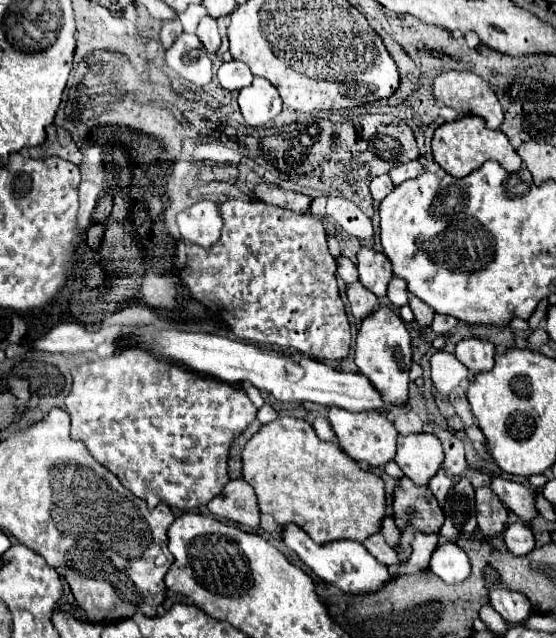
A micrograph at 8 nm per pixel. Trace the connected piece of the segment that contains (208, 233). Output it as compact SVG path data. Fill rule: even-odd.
M197 201L177 215L177 225L183 239L193 241L201 247L211 247L219 239L219 233L223 229L219 203Z

